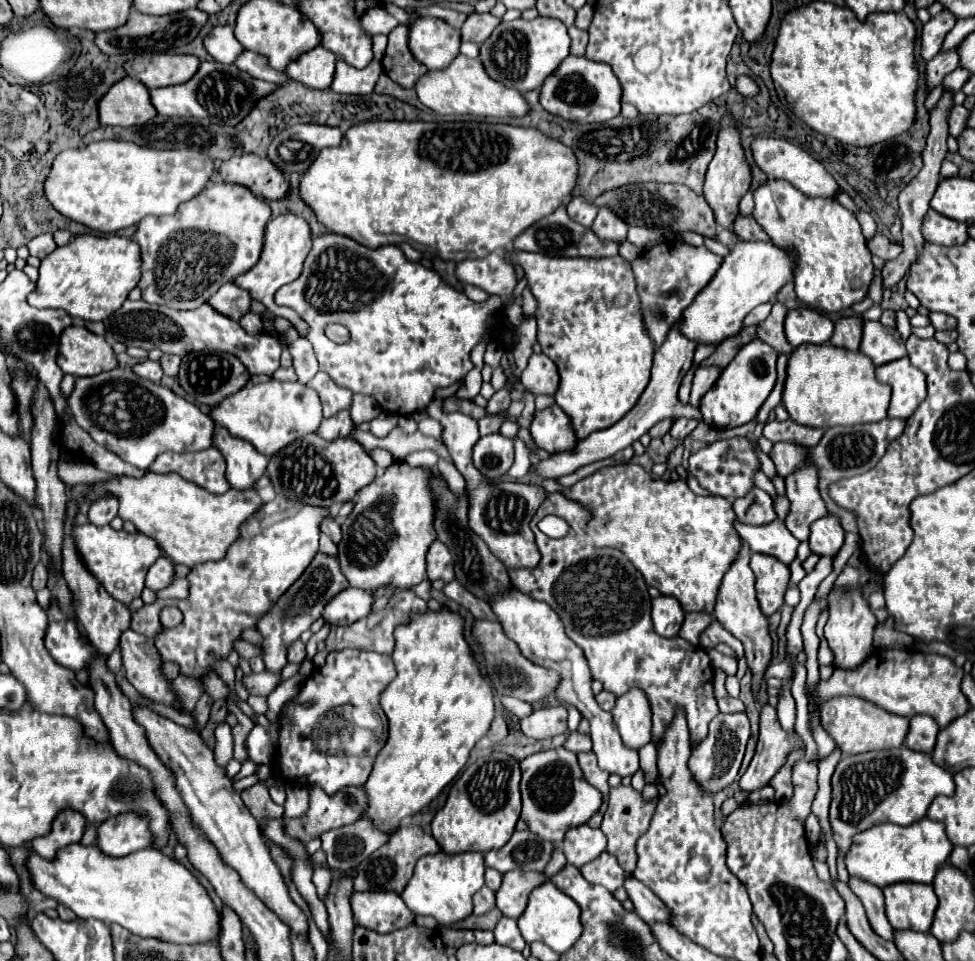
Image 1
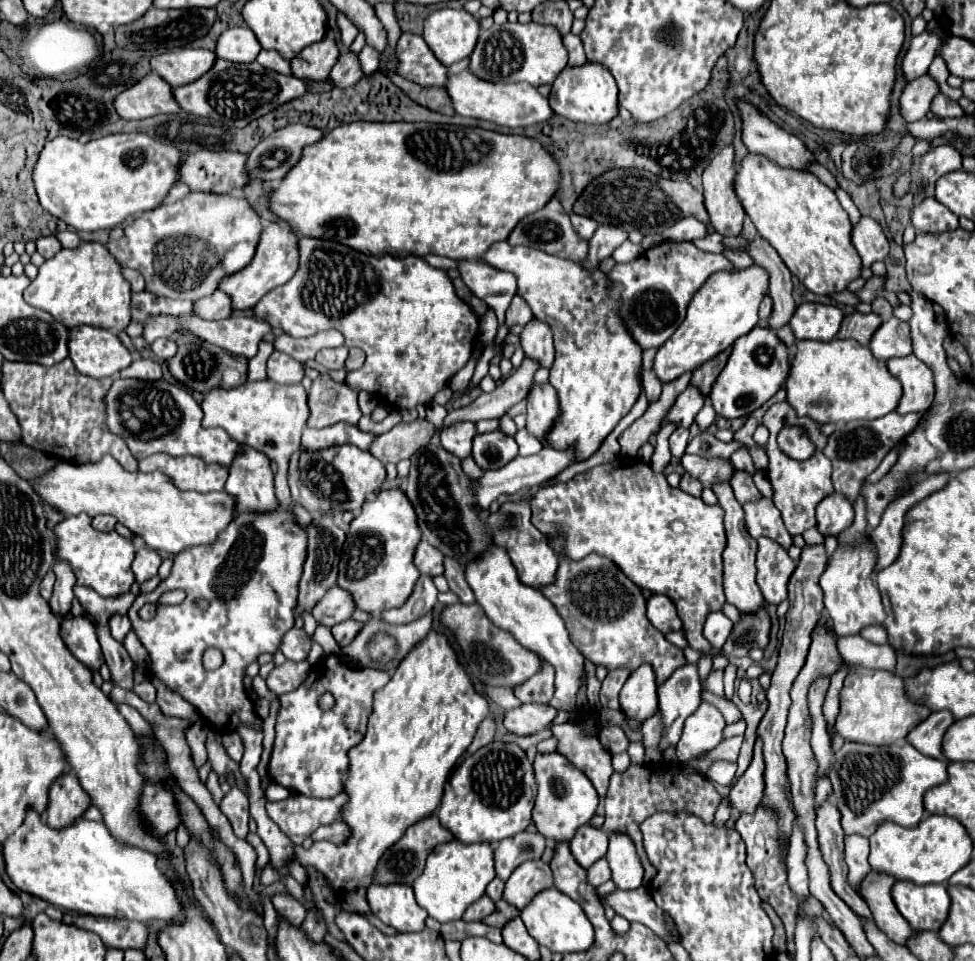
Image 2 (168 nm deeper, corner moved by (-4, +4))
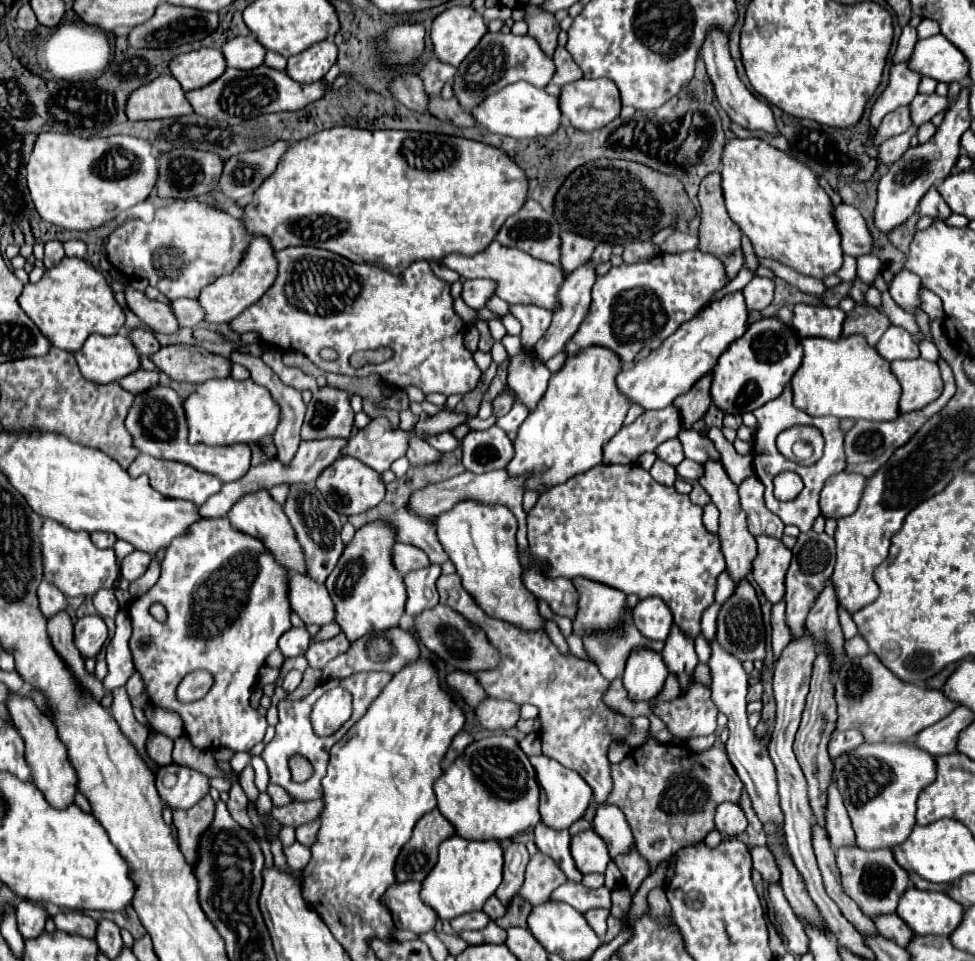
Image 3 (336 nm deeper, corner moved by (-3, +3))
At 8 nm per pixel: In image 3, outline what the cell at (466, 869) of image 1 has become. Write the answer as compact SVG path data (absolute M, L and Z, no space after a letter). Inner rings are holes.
M451 836L439 846L439 862L425 878L421 888L421 898L439 914L441 920L453 920L459 914L481 910L483 904L495 894L503 880L503 848L497 840L465 840L459 836Z

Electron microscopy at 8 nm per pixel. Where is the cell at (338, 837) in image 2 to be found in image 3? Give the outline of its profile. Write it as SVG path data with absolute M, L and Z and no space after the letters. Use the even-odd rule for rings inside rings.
M317 820L307 822L307 824L299 826L299 828L295 828L295 838L297 838L299 844L303 844L303 846L311 846L311 842L315 842L315 834L317 834L317 830L319 830L319 822L317 822Z

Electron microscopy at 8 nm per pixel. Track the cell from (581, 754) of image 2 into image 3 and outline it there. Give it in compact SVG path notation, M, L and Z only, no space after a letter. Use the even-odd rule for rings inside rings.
M443 574L437 580L437 590L441 604L451 606L469 622L475 622L499 652L501 660L495 668L475 672L475 678L487 696L537 706L543 754L575 770L591 786L595 802L605 802L613 786L609 770L611 764L607 760L609 746L617 741L625 742L632 748L643 746L649 740L649 718L629 718L609 708L603 702L603 694L611 682L599 674L593 662L581 660L573 654L561 654L545 630L521 630L505 620L487 616L471 598L471 594L467 594L467 590L461 586L457 574Z

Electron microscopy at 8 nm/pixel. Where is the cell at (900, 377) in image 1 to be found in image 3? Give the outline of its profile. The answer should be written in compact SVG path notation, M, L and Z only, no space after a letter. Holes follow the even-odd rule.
M923 358L895 360L891 362L891 370L901 384L901 412L919 410L943 392L943 380L935 362Z

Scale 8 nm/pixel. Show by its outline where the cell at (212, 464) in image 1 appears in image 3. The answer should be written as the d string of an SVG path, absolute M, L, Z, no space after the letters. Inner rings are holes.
M139 454L131 466L127 468L131 476L147 474L151 486L167 498L189 500L195 506L201 506L209 496L221 490L221 482L211 478L211 474L199 474L199 470L191 466L183 466L181 462L159 460L147 454Z

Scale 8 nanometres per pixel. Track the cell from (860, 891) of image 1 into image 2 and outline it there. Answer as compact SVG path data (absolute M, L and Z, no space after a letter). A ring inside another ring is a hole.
M850 835L844 839L846 843L846 865L848 865L848 883L850 887L860 893L864 877L870 873L868 865L868 841L860 835Z

